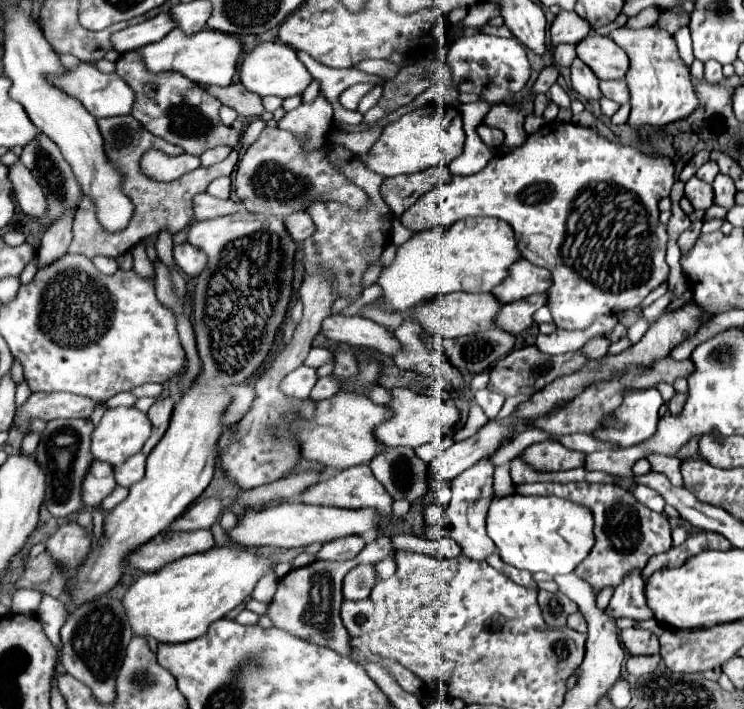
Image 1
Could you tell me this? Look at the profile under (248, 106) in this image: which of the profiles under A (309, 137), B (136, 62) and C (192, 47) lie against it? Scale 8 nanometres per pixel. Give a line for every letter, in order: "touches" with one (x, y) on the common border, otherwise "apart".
A: apart
B: touches (213, 96)
C: touches (218, 85)

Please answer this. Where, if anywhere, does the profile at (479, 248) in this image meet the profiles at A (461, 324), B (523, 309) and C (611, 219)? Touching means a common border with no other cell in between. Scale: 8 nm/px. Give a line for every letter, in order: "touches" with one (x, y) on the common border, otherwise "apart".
A: touches (451, 293)
B: apart
C: touches (494, 217)

